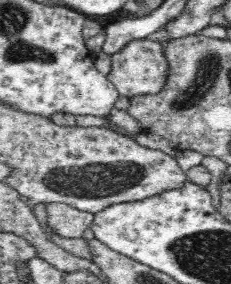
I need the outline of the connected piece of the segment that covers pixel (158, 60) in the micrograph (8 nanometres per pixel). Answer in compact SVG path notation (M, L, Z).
M146 38L127 43L120 51L113 52L111 68L107 78L119 91L119 95L131 98L135 95L158 93L166 83L168 66L163 54L162 44Z

